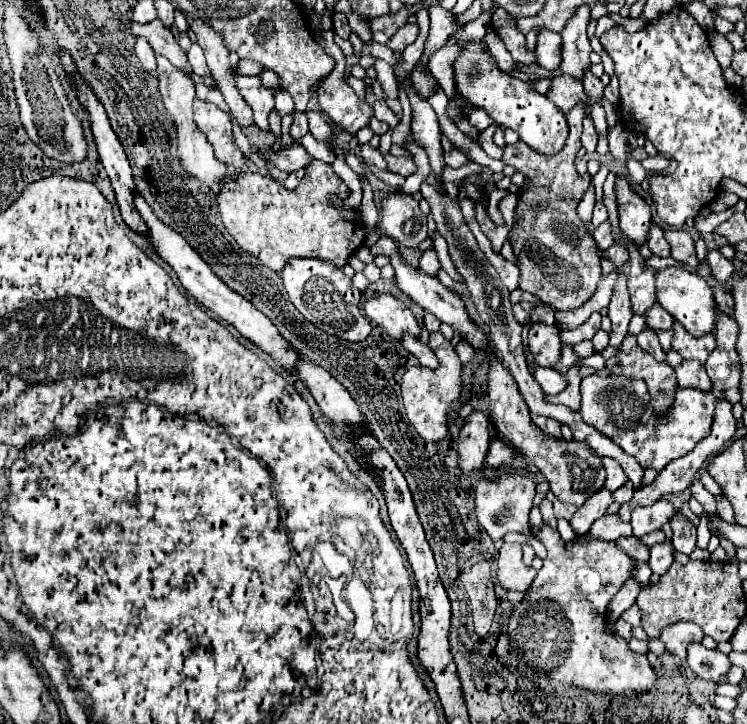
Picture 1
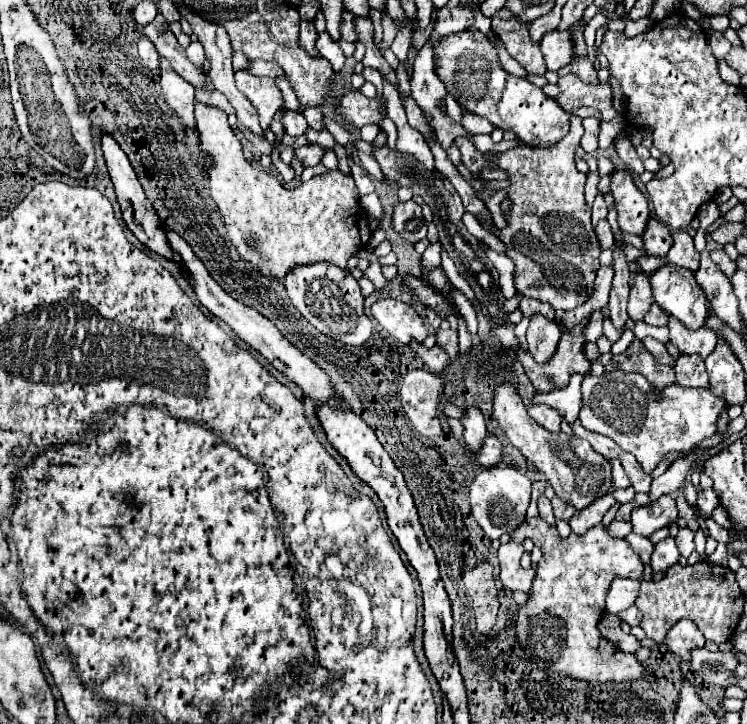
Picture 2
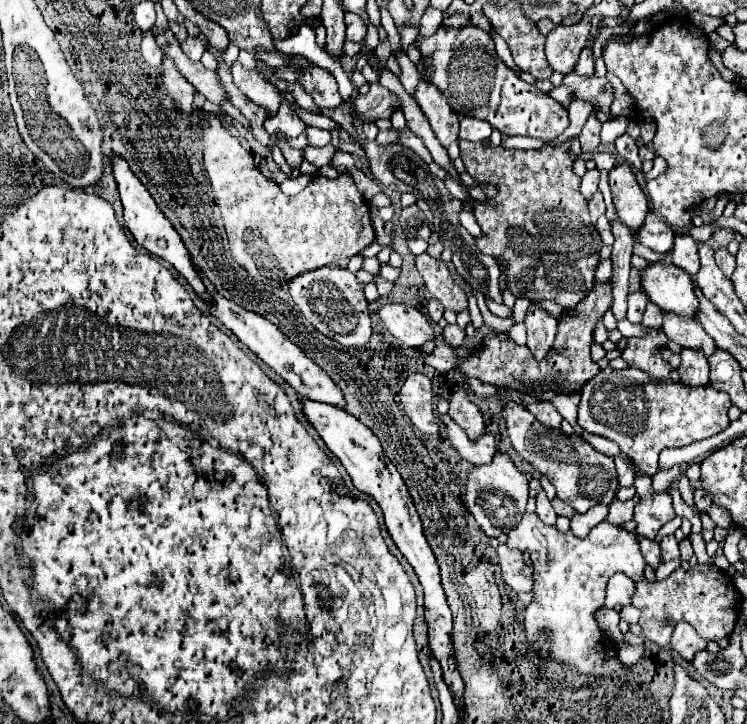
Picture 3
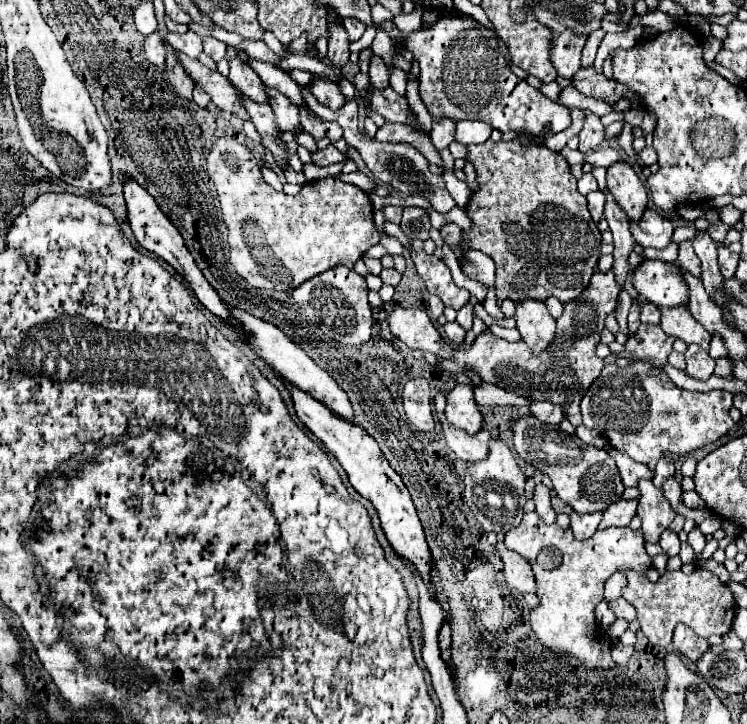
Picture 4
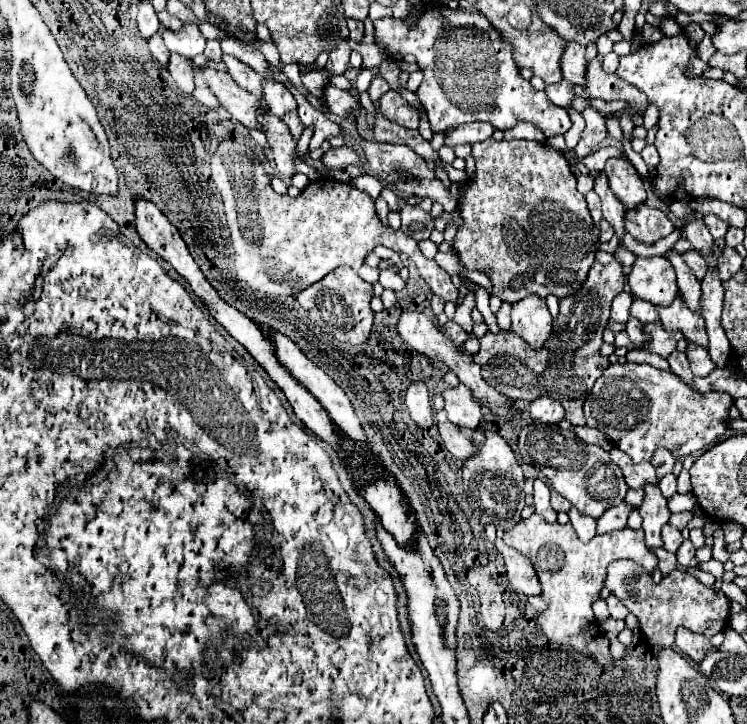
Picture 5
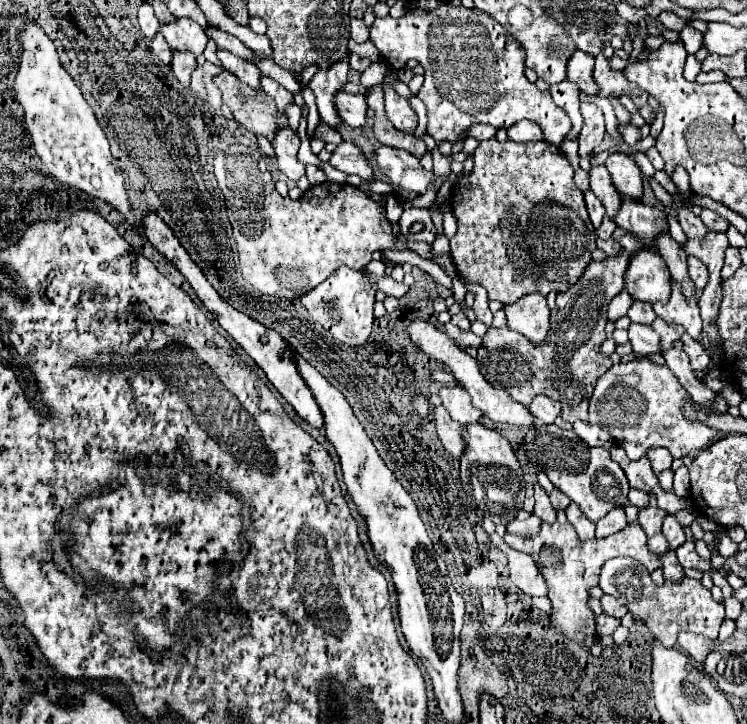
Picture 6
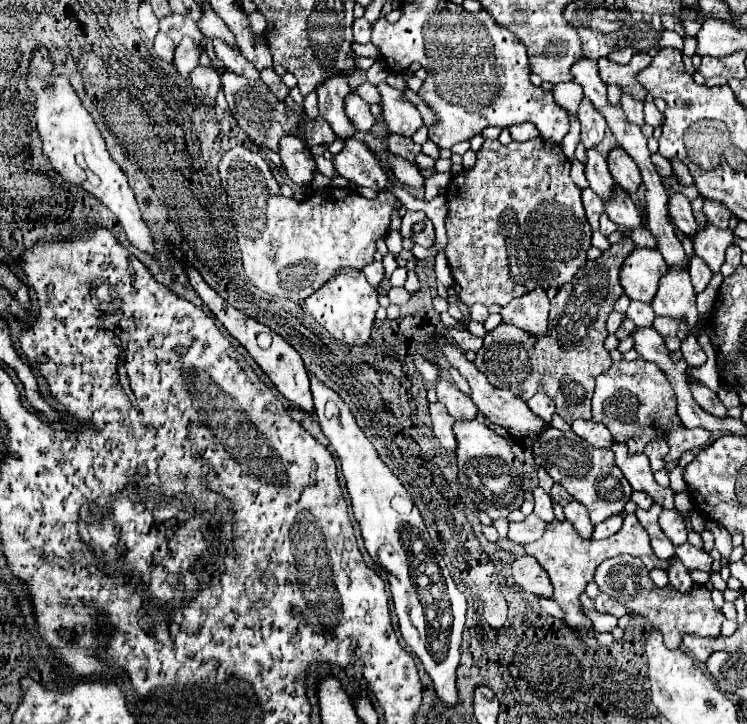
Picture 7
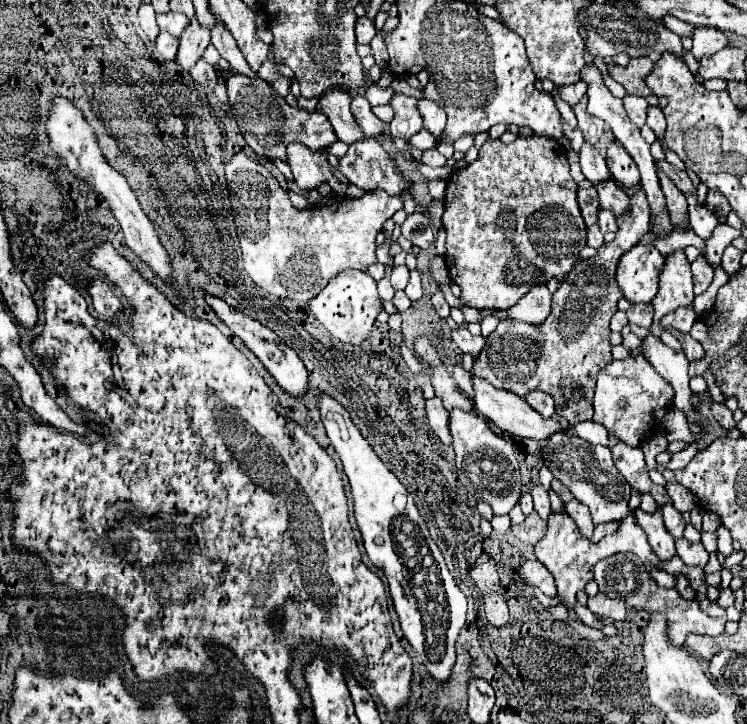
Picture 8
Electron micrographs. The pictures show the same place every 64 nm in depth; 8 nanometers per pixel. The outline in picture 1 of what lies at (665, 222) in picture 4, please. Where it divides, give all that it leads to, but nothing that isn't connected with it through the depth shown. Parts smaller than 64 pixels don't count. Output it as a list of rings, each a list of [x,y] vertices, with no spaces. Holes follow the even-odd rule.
[[[652,226],[648,234],[648,248],[652,250],[654,256],[670,256],[670,246],[664,238],[664,230],[660,226]]]

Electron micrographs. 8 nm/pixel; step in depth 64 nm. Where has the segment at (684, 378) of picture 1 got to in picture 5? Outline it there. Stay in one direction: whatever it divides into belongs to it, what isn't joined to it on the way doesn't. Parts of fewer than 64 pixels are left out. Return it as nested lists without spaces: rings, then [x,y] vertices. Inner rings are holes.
[[[690,342],[686,348],[686,356],[690,360],[690,368],[694,376],[708,376],[716,368],[716,364],[708,356],[708,348],[704,346],[696,346]]]

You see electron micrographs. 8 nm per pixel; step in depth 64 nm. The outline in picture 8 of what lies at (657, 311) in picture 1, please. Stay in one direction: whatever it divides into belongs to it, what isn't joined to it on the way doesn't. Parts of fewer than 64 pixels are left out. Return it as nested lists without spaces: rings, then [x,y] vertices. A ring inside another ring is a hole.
[[[630,304],[630,308],[626,310],[626,314],[628,314],[628,320],[632,324],[644,326],[644,328],[652,326],[652,316],[654,316],[652,304]]]

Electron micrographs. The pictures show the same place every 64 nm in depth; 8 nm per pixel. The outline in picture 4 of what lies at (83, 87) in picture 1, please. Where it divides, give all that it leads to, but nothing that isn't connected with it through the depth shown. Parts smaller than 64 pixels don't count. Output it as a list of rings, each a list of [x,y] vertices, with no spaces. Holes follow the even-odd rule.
[[[130,176],[124,178],[122,186],[124,186],[124,200],[126,200],[126,210],[128,210],[128,224],[130,224],[132,232],[134,232],[134,236],[136,236],[138,244],[140,244],[142,248],[146,248],[148,252],[156,254],[158,258],[162,258],[164,262],[168,262],[182,278],[186,278],[186,282],[188,282],[190,288],[194,290],[196,298],[198,298],[212,314],[216,314],[218,318],[224,318],[224,320],[236,324],[236,320],[234,320],[234,318],[230,316],[230,312],[228,312],[228,306],[220,300],[220,296],[216,294],[216,290],[214,290],[214,288],[206,282],[206,278],[202,276],[202,272],[200,272],[200,268],[196,266],[192,254],[190,254],[188,248],[184,246],[184,240],[182,240],[182,236],[180,236],[180,232],[178,232],[176,226],[168,220],[168,216],[158,208],[158,204],[154,202],[154,198],[152,198],[140,184],[136,184],[136,180],[130,178]]]

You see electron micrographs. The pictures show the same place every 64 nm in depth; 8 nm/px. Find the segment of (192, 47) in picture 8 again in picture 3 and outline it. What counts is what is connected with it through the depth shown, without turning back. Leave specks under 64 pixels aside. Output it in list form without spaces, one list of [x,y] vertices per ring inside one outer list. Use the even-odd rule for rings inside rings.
[[[164,58],[164,90],[168,92],[168,96],[174,100],[174,104],[186,114],[192,114],[192,98],[194,98],[194,86],[186,82],[186,78],[176,70],[174,62],[170,58]]]

